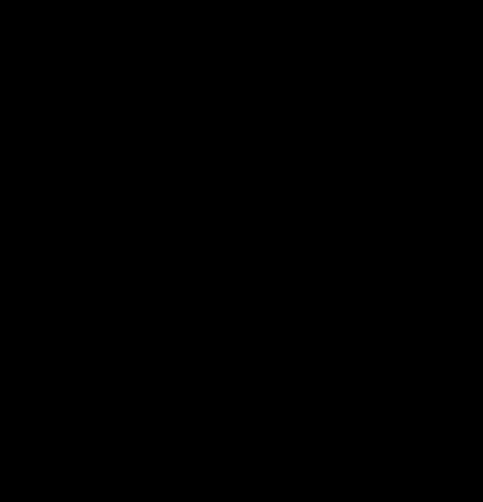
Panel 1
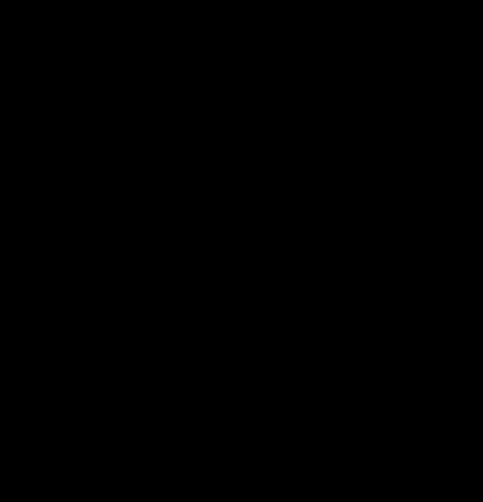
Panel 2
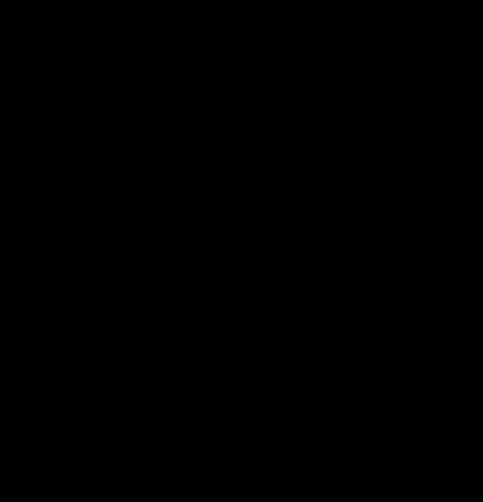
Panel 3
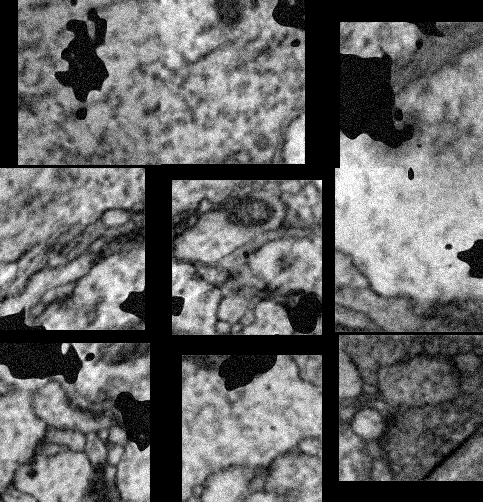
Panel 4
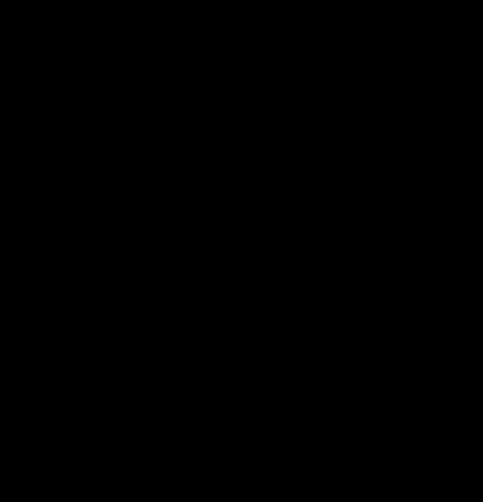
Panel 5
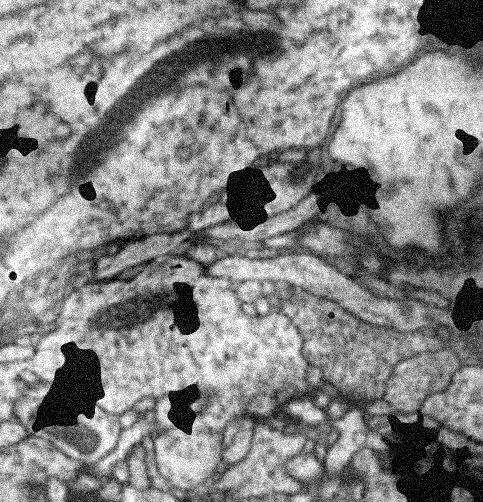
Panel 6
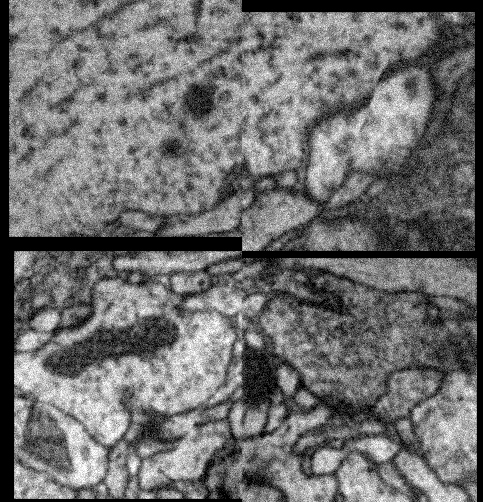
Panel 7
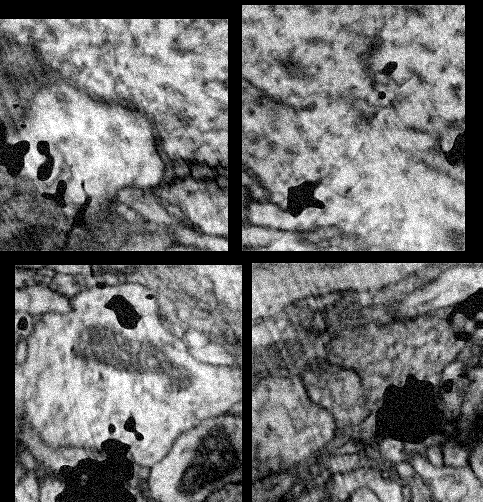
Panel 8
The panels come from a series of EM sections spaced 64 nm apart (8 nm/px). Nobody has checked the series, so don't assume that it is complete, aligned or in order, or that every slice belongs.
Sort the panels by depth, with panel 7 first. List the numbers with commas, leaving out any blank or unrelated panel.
7, 8, 6, 4

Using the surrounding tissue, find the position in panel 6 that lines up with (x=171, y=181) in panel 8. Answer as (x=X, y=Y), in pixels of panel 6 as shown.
(x=326, y=157)

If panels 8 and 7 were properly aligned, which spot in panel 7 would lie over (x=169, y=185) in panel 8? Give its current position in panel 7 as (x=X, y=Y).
(x=295, y=205)

